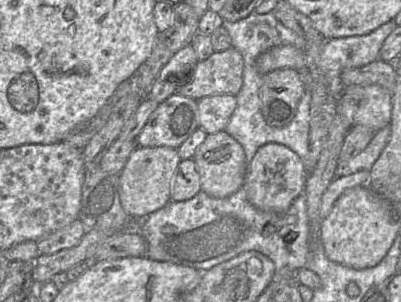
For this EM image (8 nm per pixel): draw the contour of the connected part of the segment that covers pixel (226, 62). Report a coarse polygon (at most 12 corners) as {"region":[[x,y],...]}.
{"region":[[234,47],[199,61],[176,94],[236,96],[244,59]]}

